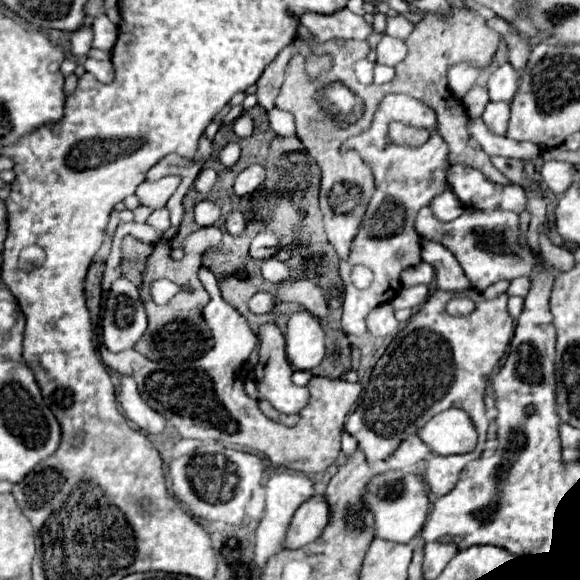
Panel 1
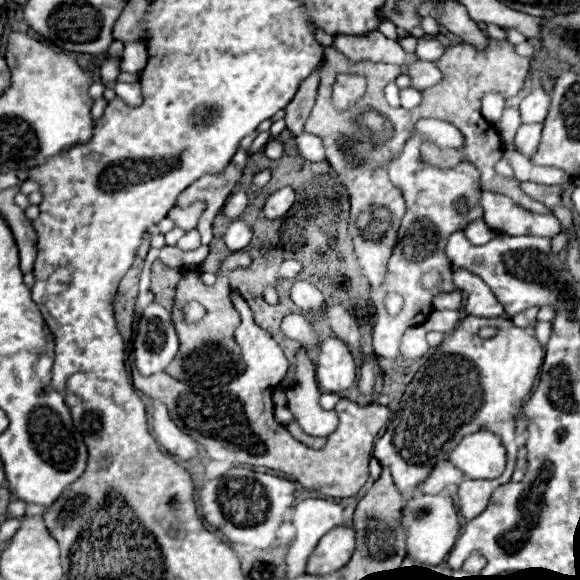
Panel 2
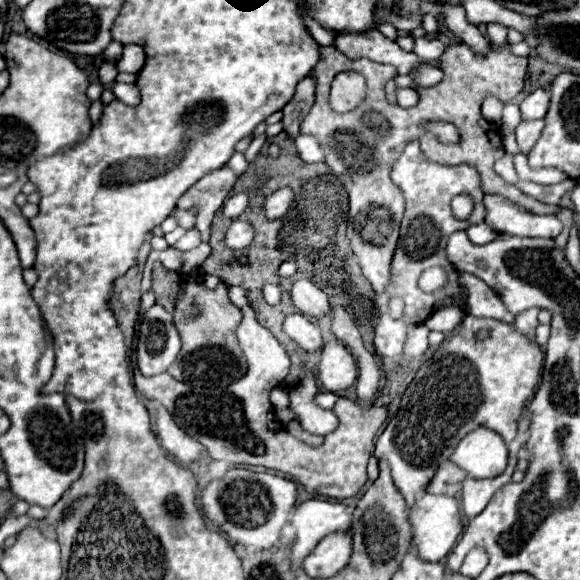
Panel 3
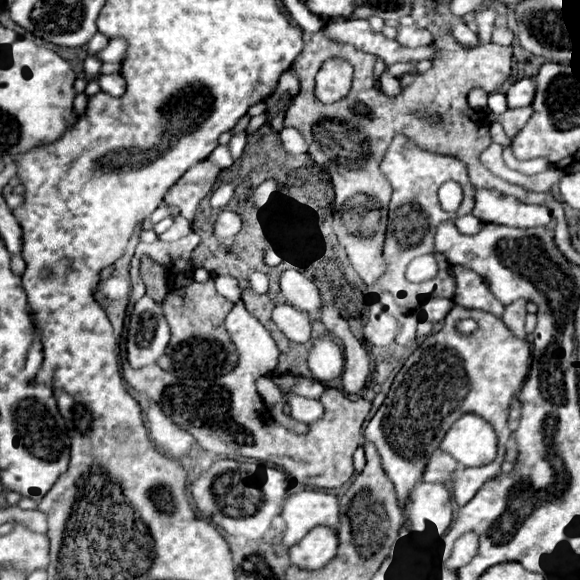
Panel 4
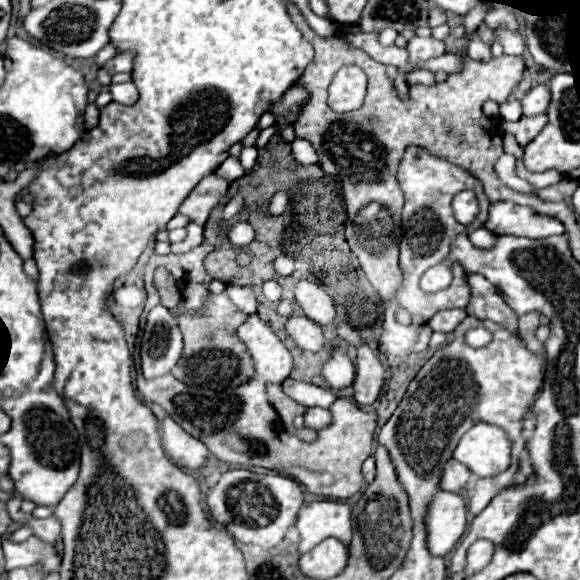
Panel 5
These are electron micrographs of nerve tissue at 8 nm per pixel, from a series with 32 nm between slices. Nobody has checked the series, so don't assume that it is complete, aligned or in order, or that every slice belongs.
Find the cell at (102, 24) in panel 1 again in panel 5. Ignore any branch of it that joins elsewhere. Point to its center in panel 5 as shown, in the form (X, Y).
(124, 63)

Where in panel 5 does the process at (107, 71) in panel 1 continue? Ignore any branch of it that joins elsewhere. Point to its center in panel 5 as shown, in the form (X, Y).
(126, 94)

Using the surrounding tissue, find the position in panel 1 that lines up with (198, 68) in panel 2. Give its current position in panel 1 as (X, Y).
(167, 45)

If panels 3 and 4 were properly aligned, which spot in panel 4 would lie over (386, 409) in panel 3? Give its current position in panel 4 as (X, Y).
(374, 399)

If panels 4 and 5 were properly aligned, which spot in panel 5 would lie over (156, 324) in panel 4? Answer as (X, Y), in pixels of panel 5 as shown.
(169, 333)

